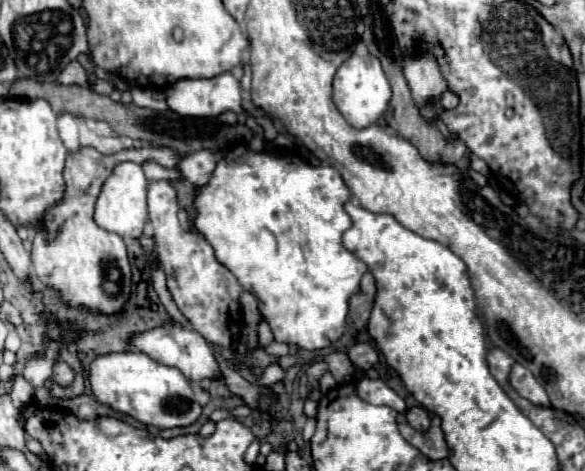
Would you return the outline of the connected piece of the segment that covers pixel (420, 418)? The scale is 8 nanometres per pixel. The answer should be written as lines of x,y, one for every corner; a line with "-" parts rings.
410,408
406,412
406,418
408,418
408,424
418,432
426,432
430,428
430,416
424,408

